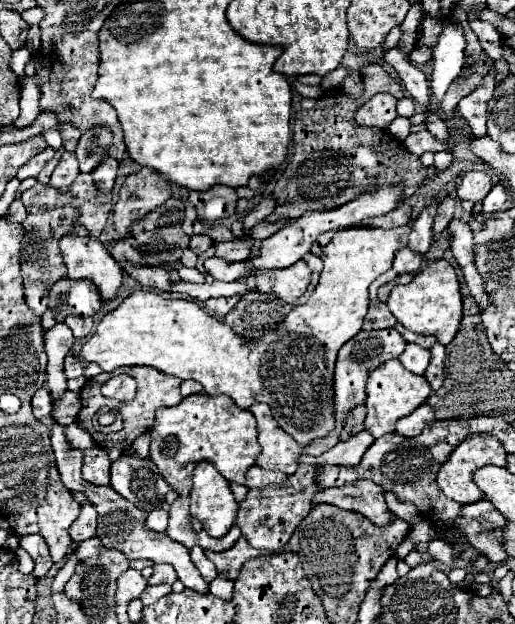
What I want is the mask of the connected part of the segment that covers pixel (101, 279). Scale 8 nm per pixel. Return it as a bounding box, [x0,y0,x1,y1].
[60,228,122,302]

